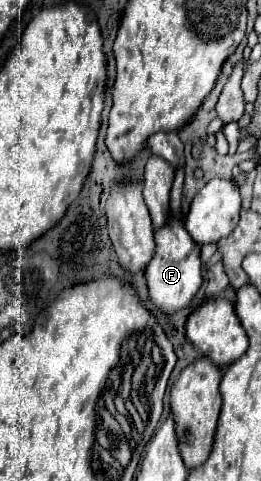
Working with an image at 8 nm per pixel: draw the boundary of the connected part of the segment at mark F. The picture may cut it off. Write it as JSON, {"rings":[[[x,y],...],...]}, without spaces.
{"rings":[[[169,219],[165,227],[161,227],[161,231],[155,231],[155,243],[157,243],[155,255],[145,269],[149,297],[163,313],[177,313],[191,303],[191,299],[195,297],[203,283],[199,257],[201,245],[197,245],[193,237],[185,231],[181,219]]]}

